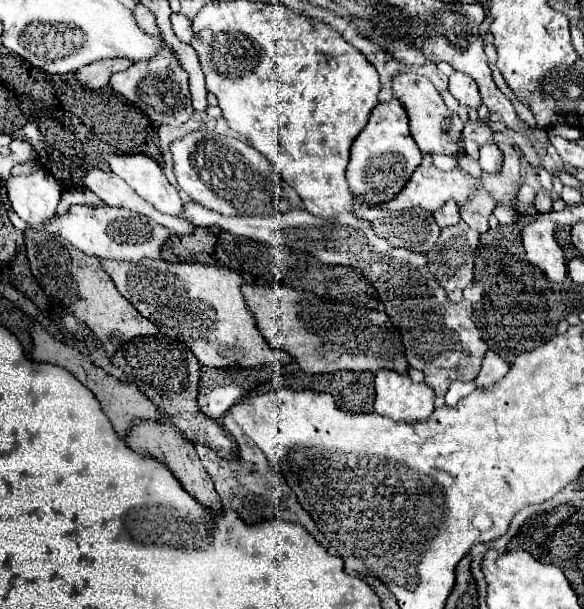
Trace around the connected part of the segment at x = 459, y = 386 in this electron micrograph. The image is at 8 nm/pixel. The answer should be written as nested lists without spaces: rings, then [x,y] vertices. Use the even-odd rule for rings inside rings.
[[[453,382],[445,394],[445,404],[447,406],[455,406],[463,396],[471,394],[475,390],[473,382]]]

